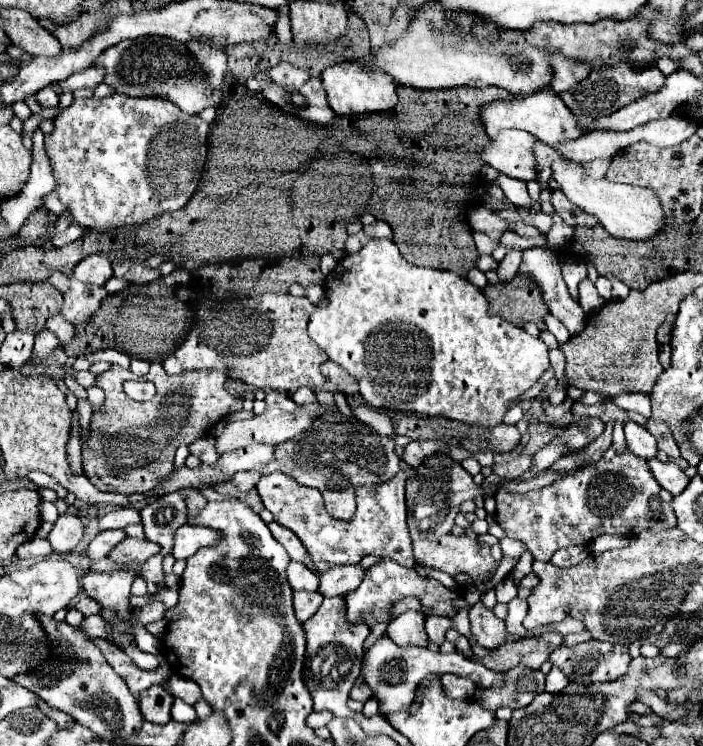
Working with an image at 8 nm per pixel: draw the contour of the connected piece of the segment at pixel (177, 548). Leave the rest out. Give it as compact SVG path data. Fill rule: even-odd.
M184 525L182 529L176 531L172 555L174 555L174 559L188 559L188 557L194 555L200 547L214 545L216 541L218 541L218 531L206 529L206 527Z

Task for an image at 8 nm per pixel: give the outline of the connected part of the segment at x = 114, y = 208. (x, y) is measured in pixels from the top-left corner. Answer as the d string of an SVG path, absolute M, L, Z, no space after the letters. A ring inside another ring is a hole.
M114 93L110 97L104 97L104 99L96 99L96 97L90 97L90 99L74 99L72 105L68 109L64 109L54 119L54 131L50 135L46 135L46 153L48 153L48 157L50 157L52 165L54 165L54 177L58 181L58 185L56 185L58 197L60 197L62 203L66 203L72 219L76 223L80 223L86 229L96 229L96 231L110 229L110 227L132 225L132 223L142 223L142 221L148 221L148 219L156 217L158 213L182 209L192 199L192 195L196 193L198 183L200 183L200 177L202 177L204 163L206 163L206 153L208 153L208 131L210 131L210 125L204 119L200 119L198 115L182 113L174 103L170 103L168 99L160 99L160 97L132 99L128 95Z

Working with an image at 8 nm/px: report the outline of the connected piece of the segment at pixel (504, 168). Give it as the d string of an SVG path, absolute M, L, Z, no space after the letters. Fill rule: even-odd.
M504 129L478 153L478 157L508 177L534 181L536 179L536 161L532 153L534 141L536 139L526 131Z

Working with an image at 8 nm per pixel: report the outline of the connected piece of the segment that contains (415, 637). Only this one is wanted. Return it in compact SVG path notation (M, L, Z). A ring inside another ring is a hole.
M407 611L393 620L387 634L398 645L428 645L428 635L424 631L424 615L418 611Z

